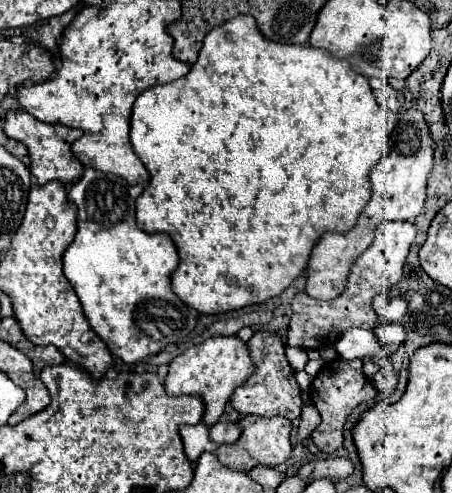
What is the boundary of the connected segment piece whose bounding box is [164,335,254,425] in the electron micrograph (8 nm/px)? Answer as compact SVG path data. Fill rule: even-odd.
M238 335L210 337L204 343L194 345L190 349L186 349L184 353L180 353L168 367L170 367L170 371L164 381L166 391L170 395L194 395L194 393L202 395L202 399L204 399L202 421L208 425L212 425L220 419L234 389L240 387L242 383L246 383L246 379L250 379L250 375L254 373L252 355L250 355L246 343Z

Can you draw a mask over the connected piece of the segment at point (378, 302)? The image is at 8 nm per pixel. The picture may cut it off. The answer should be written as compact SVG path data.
M380 293L374 298L372 306L376 314L387 323L400 323L406 315L406 299L402 297L389 297L386 293Z

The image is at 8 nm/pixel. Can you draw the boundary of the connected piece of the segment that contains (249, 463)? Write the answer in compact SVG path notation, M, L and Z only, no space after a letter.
M246 415L240 419L242 425L242 435L236 443L232 445L222 445L218 447L218 459L230 467L230 469L244 469L250 471L254 465L268 465L276 467L284 463L292 452L293 446L290 442L290 433L292 430L291 421L284 417L256 417L256 415Z

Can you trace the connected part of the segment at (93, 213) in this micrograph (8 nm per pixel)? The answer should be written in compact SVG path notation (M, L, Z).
M90 167L84 169L82 177L68 191L68 199L78 207L78 233L64 253L64 275L82 303L90 327L124 363L138 363L148 355L160 353L166 345L184 339L196 325L196 313L170 287L170 277L180 263L172 239L164 233L150 235L136 227L134 203L140 193L140 185L132 187L114 173L102 173Z

